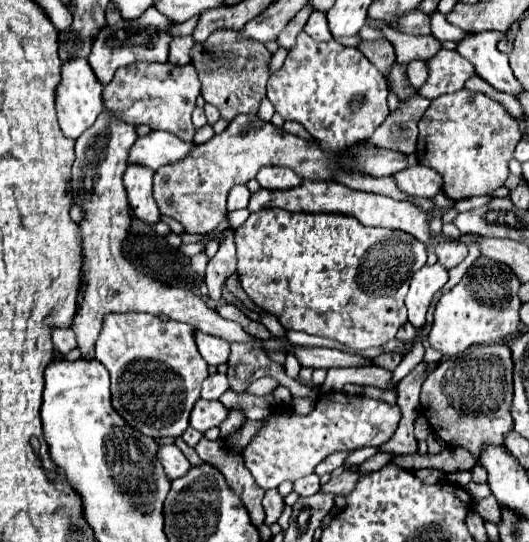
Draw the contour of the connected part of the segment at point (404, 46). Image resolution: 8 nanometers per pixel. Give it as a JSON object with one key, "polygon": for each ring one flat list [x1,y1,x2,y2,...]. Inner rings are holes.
{"polygon":[[371,18,367,20,367,24,373,28,379,28,385,34,385,38,395,46,395,54,397,54,399,64,409,64,411,60,419,57,423,57,423,61,427,61,441,48,435,36,407,36,401,32,393,32,391,28,381,26]]}

